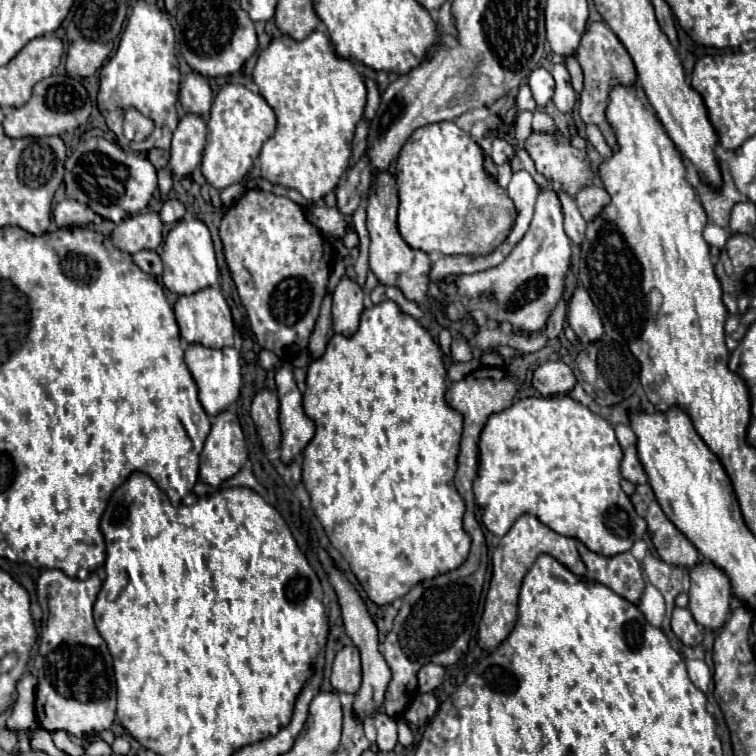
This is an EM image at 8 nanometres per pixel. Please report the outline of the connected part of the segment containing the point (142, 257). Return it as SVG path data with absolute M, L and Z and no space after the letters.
M140 250L132 258L146 274L152 274L152 276L160 276L162 274L162 268L164 268L162 266L162 258L154 250Z

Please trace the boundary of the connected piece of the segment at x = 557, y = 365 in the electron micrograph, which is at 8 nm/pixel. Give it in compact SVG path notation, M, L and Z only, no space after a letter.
M548 360L540 364L534 370L532 386L542 394L542 396L554 396L554 394L566 394L574 388L576 376L568 364L562 360Z

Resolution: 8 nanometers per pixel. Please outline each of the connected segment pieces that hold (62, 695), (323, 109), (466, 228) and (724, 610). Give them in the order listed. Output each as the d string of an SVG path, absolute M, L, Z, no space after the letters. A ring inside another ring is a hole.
M44 570L38 578L40 598L46 600L36 656L38 686L36 686L36 718L48 730L64 730L78 738L108 730L114 722L116 684L112 656L104 638L98 634L92 618L92 606L102 580L92 574L86 580L68 578L62 570Z
M312 32L302 42L288 36L272 40L258 56L252 78L278 118L274 136L260 150L262 178L298 190L308 202L324 198L350 166L354 130L366 104L364 78L350 60L334 52L322 32Z
M438 122L438 124L422 126L408 138L408 142L404 144L396 160L396 180L398 180L398 194L400 194L398 230L402 238L416 250L422 252L436 250L448 256L458 256L458 254L486 256L492 254L506 240L506 236L514 226L516 208L506 196L506 192L498 186L498 182L484 172L482 148L454 122ZM492 220L494 220L494 234L496 234L494 242L490 242L490 238L482 234Z
M698 562L690 570L690 612L698 624L718 630L730 612L730 580L722 568L712 562Z

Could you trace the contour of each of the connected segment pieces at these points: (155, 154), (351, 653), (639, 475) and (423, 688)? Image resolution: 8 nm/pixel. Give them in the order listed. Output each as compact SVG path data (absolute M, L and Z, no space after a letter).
M148 150L148 160L154 164L154 168L164 168L168 166L168 160L170 160L170 152L168 150Z
M344 646L332 664L330 682L338 692L354 694L360 688L360 652L356 646Z
M630 446L624 450L624 460L622 460L622 476L630 480L634 486L640 482L646 482L646 474L642 470L642 464L636 456L636 446Z
M426 664L418 672L418 692L432 692L436 690L444 680L444 668L438 664Z

